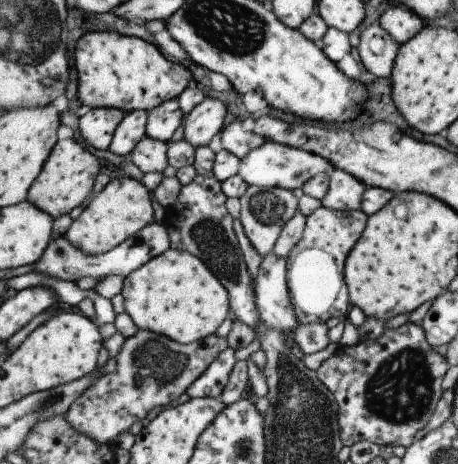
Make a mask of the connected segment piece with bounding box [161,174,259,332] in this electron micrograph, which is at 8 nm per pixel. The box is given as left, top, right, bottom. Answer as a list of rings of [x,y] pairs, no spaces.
[[[196,174],[191,182],[182,185],[175,204],[164,208],[165,216],[161,226],[167,233],[171,248],[196,256],[217,277],[227,291],[230,316],[256,332],[259,320],[254,305],[254,288],[233,232],[232,218],[225,209],[225,198],[220,182],[215,177]]]

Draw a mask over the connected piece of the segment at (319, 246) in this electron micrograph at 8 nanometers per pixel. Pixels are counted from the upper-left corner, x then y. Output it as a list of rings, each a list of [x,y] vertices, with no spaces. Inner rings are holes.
[[[323,206],[306,216],[301,238],[286,256],[286,283],[296,326],[325,323],[328,318],[346,319],[350,310],[342,268],[350,248],[363,232],[366,218],[363,211],[336,211]]]

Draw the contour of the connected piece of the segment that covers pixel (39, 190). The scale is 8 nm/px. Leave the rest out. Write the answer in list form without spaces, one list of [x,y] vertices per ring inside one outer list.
[[[73,137],[57,141],[50,150],[41,172],[29,185],[26,200],[53,219],[67,214],[75,206],[83,206],[99,172],[98,158]]]

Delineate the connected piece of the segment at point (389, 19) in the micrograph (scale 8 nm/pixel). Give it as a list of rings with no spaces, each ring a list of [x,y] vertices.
[[[391,3],[377,21],[398,45],[415,36],[424,25],[414,12],[396,3]]]

